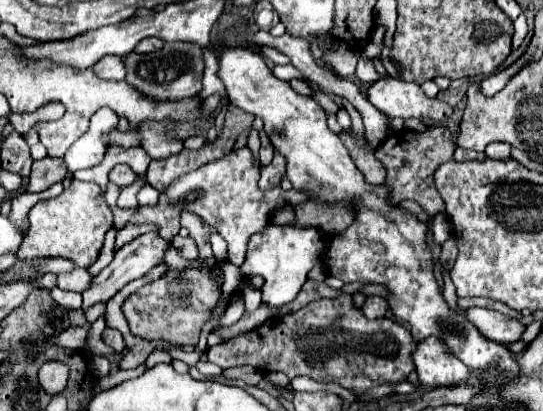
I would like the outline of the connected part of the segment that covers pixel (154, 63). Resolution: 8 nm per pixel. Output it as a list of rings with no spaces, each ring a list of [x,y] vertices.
[[[182,41],[166,43],[164,49],[148,55],[132,51],[130,55],[124,57],[124,65],[126,65],[124,81],[154,101],[190,99],[202,89],[204,61],[198,43],[182,43]]]

